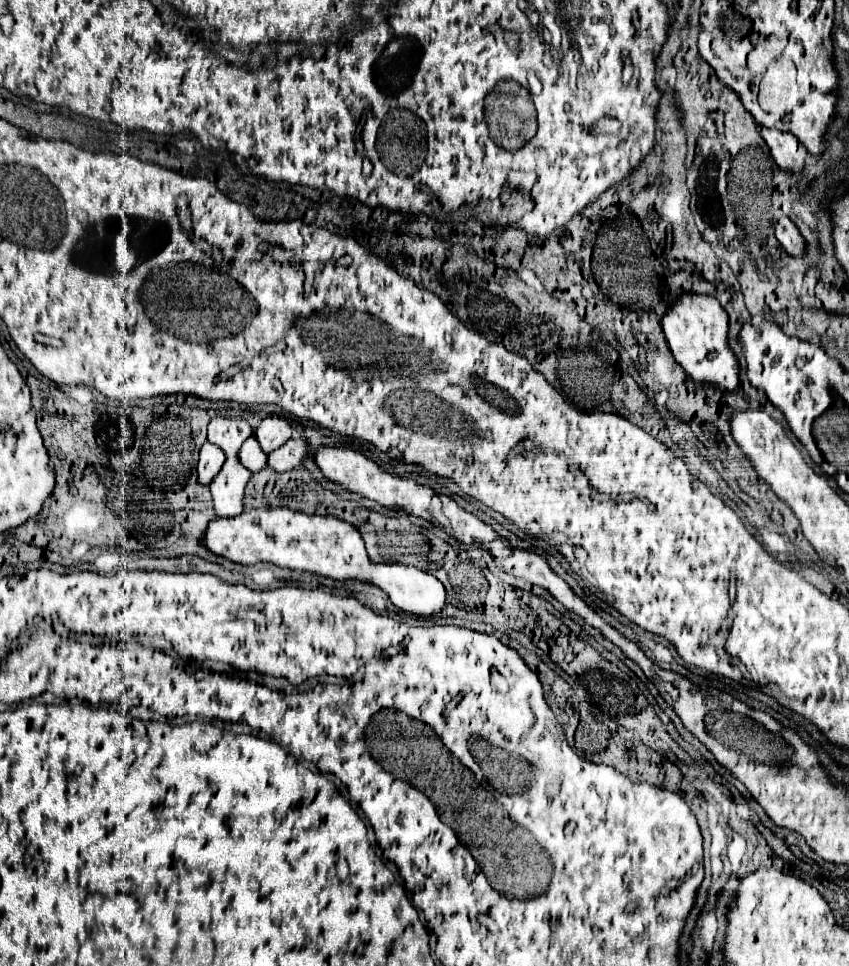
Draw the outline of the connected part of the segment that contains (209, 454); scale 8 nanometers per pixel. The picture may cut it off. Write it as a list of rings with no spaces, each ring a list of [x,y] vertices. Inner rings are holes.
[[[206,441],[206,445],[200,449],[200,461],[196,465],[198,483],[200,485],[210,485],[214,481],[214,477],[220,473],[222,463],[224,463],[224,455],[222,455],[220,447]]]

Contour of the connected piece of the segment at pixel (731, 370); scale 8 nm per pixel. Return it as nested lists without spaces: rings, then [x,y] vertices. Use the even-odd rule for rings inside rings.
[[[682,295],[676,303],[668,305],[666,315],[662,317],[662,329],[664,329],[668,347],[676,359],[676,363],[686,371],[690,381],[712,387],[712,389],[720,389],[722,393],[738,391],[738,387],[740,387],[740,363],[728,345],[728,315],[716,299],[698,297],[698,295]]]

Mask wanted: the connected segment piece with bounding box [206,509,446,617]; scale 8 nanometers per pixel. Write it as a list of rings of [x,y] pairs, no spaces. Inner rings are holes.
[[[292,509],[242,511],[236,517],[218,517],[212,521],[206,529],[206,547],[212,553],[242,565],[272,563],[292,571],[316,573],[332,581],[362,581],[378,587],[388,595],[394,607],[416,617],[432,617],[446,605],[446,589],[434,575],[424,573],[414,565],[372,563],[358,529],[336,517],[306,515]]]

